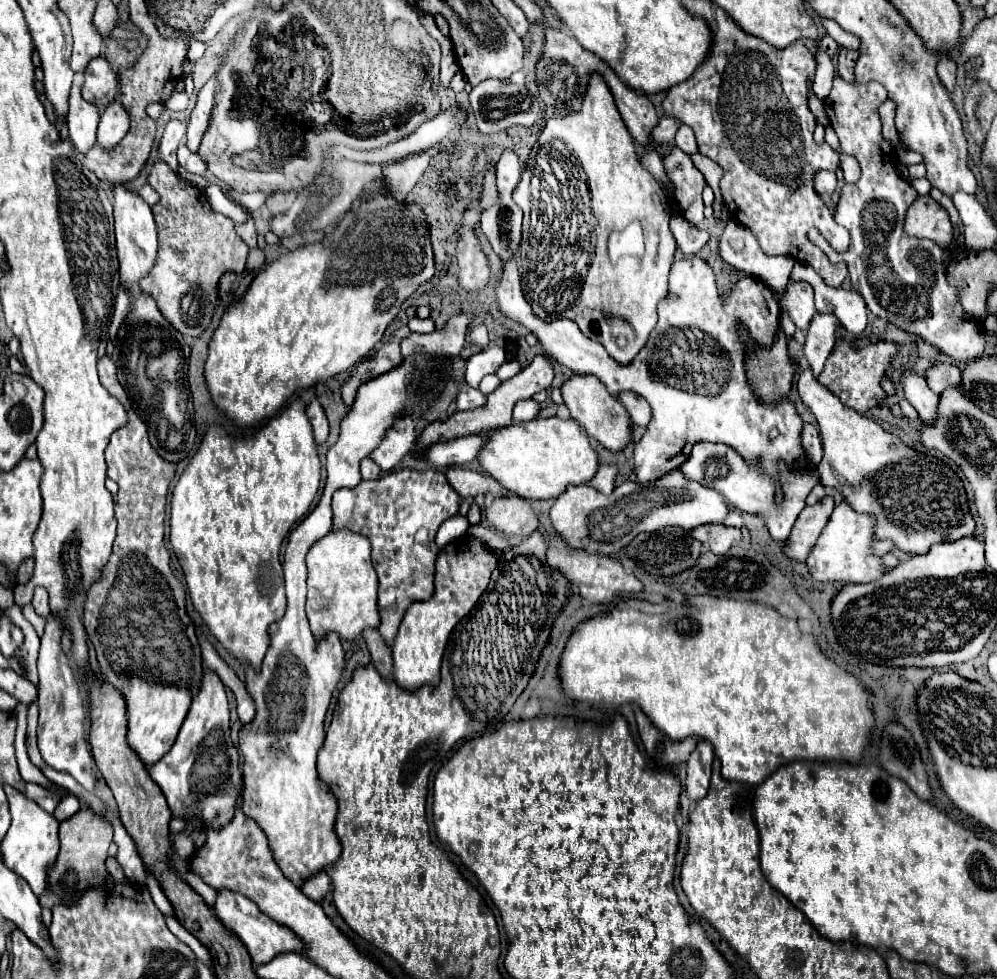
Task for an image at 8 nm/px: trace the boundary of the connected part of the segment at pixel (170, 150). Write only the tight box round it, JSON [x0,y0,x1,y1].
[160,119,186,167]

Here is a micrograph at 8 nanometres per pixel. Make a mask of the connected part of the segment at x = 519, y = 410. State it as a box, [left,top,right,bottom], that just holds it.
[512,399,540,423]

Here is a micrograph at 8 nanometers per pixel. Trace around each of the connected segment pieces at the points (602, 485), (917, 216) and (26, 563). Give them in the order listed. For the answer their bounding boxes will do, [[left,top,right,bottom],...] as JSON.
[[590,465,618,495],[904,195,952,247],[17,559,34,584]]

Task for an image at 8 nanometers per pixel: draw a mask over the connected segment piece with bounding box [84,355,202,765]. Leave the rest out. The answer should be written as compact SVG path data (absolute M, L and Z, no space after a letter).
M108 355L98 359L98 377L126 405L128 425L118 429L106 447L108 477L120 487L114 505L118 529L100 579L86 591L84 627L94 643L102 675L126 697L128 745L146 765L154 765L174 745L202 677L202 655L186 609L186 589L172 573L164 545L166 495L176 465L156 455L148 443L146 423L134 413Z

